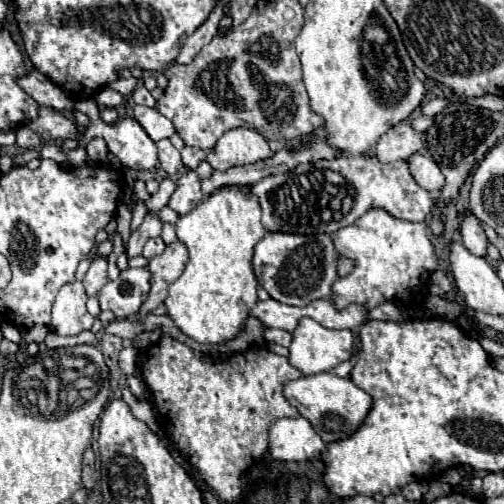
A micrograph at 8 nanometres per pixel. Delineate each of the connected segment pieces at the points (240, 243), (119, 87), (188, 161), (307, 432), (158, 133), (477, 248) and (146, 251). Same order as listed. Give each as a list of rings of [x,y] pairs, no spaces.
[[[223,189],[211,197],[205,197],[191,213],[181,215],[177,221],[177,237],[189,249],[189,263],[183,275],[169,287],[169,297],[165,299],[167,315],[175,325],[197,343],[225,343],[235,339],[243,329],[249,317],[249,311],[255,307],[257,299],[257,277],[253,273],[253,247],[263,239],[265,229],[261,225],[261,207],[255,195],[245,189]]]
[[[129,77],[129,79],[117,79],[117,81],[109,83],[107,87],[119,91],[121,95],[129,95],[129,93],[135,89],[135,85],[137,85],[137,79],[135,79],[135,77]]]
[[[183,147],[181,155],[183,155],[185,167],[189,167],[189,169],[197,169],[197,165],[207,159],[207,153],[203,149],[197,149],[197,147]]]
[[[305,417],[279,419],[271,427],[269,453],[277,461],[311,461],[325,453],[325,441],[315,433]]]
[[[135,105],[133,107],[133,117],[139,121],[139,125],[147,131],[147,135],[153,139],[155,143],[161,139],[167,139],[175,133],[173,123],[163,117],[155,107],[145,107],[145,105]]]
[[[465,213],[465,219],[461,223],[461,239],[463,245],[477,257],[487,257],[487,235],[483,233],[479,221],[473,217],[473,213]]]
[[[161,237],[149,239],[149,241],[145,243],[145,247],[143,247],[143,257],[151,259],[151,257],[155,257],[155,255],[161,255],[161,253],[163,253],[163,249],[165,249],[165,243],[163,243],[163,239],[161,239]]]

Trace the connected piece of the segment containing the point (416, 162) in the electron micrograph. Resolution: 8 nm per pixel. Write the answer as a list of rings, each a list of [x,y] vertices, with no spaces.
[[[415,153],[407,159],[413,179],[427,191],[437,193],[445,185],[445,177],[429,153]]]

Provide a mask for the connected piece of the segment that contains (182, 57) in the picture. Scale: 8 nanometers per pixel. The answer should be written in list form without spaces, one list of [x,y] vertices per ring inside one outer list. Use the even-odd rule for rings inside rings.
[[[217,5],[217,7],[211,11],[211,15],[207,17],[207,21],[201,23],[199,29],[195,29],[195,33],[185,41],[181,53],[179,53],[179,57],[177,57],[175,61],[177,61],[177,63],[191,63],[193,57],[215,37],[221,19],[223,19],[223,7]]]

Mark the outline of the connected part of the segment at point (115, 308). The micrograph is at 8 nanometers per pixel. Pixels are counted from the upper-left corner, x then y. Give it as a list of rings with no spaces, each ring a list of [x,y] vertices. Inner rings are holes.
[[[127,267],[119,273],[119,279],[107,281],[99,291],[101,309],[111,309],[117,319],[127,319],[139,313],[147,293],[151,289],[151,273],[147,267]]]

